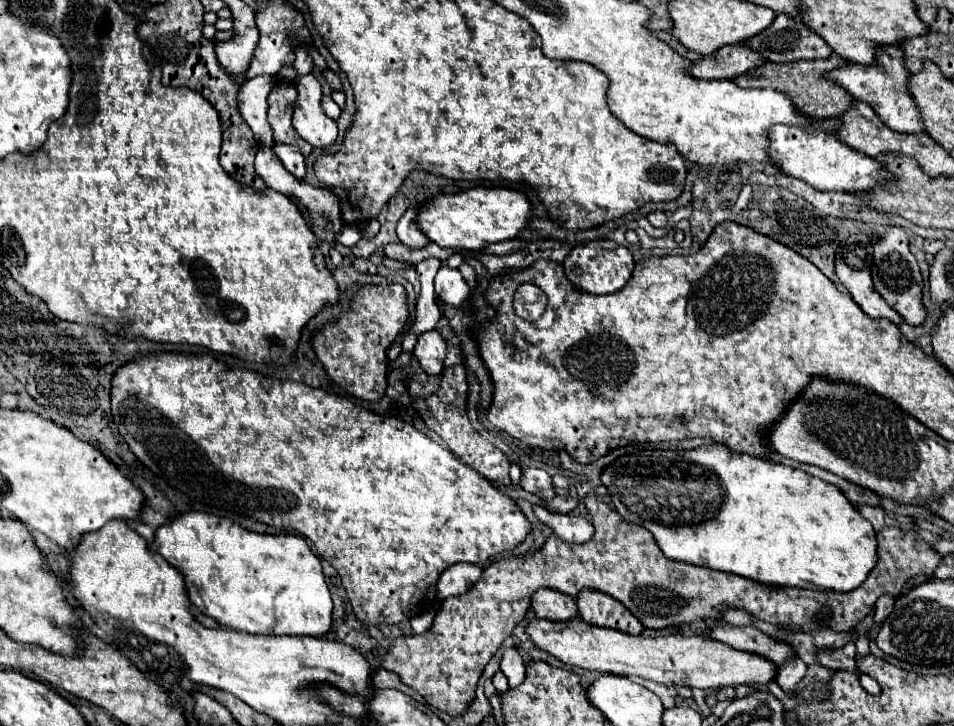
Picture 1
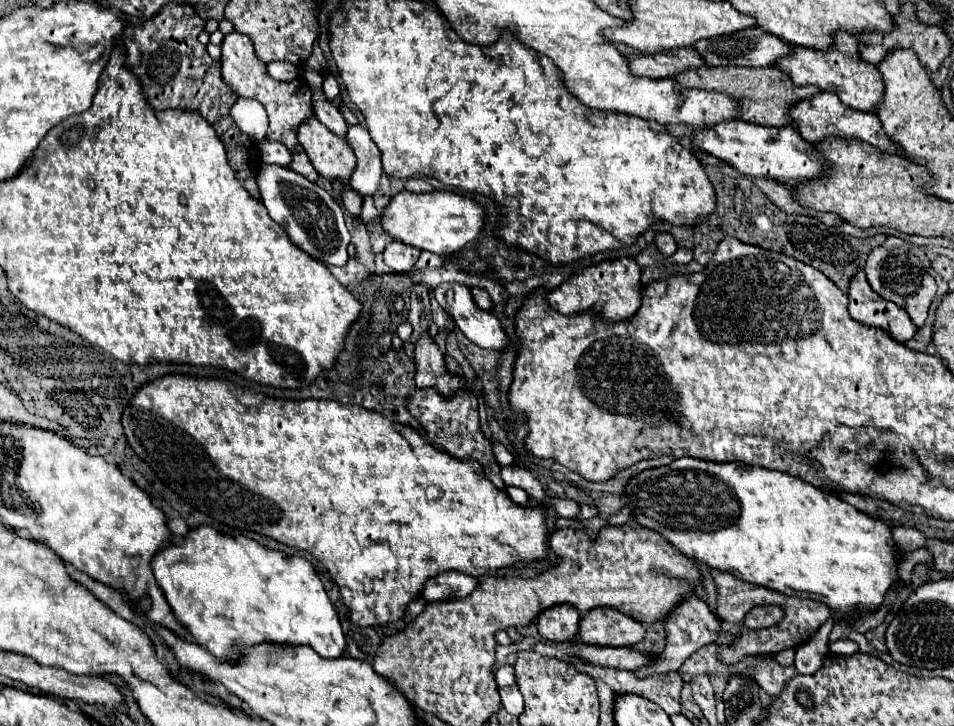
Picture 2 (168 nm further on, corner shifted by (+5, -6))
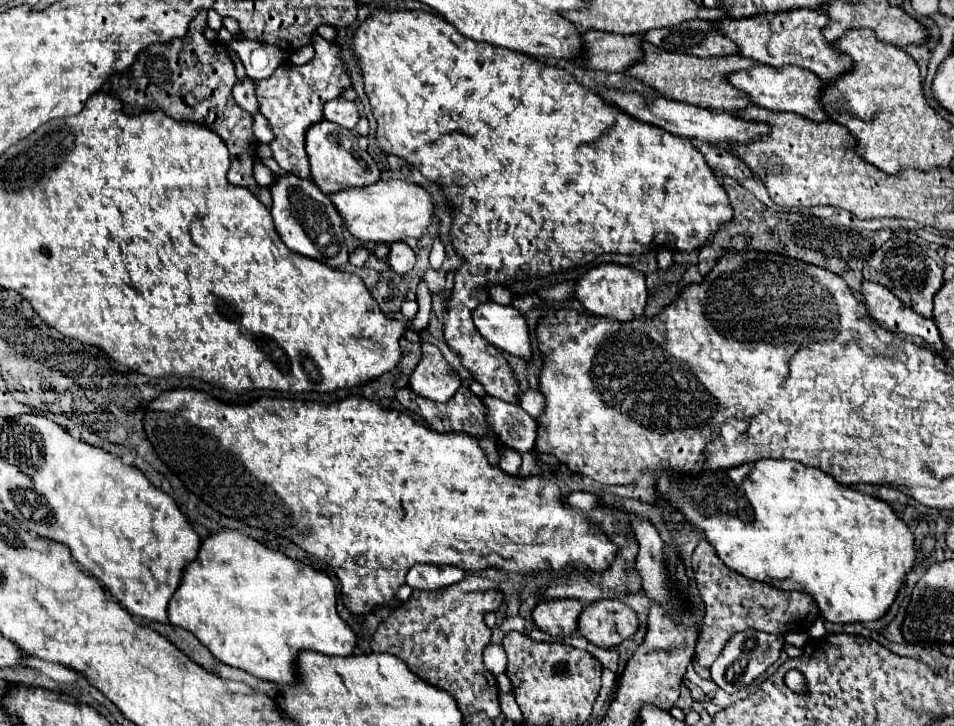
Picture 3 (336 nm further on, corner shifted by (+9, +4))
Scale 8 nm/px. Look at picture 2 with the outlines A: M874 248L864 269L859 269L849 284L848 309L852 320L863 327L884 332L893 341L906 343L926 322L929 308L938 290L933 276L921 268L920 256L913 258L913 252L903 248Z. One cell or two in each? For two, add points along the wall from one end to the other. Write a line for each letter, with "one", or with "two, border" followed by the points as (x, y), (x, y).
A: two, border (864, 269), (867, 283), (882, 297), (902, 307), (918, 328)

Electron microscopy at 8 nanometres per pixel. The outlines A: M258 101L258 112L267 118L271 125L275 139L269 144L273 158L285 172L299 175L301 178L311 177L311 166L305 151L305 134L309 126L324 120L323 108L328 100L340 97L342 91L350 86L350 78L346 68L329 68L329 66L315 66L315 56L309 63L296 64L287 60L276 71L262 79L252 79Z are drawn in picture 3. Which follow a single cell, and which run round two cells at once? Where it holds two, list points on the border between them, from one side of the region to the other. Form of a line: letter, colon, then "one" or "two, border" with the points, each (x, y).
A: one

